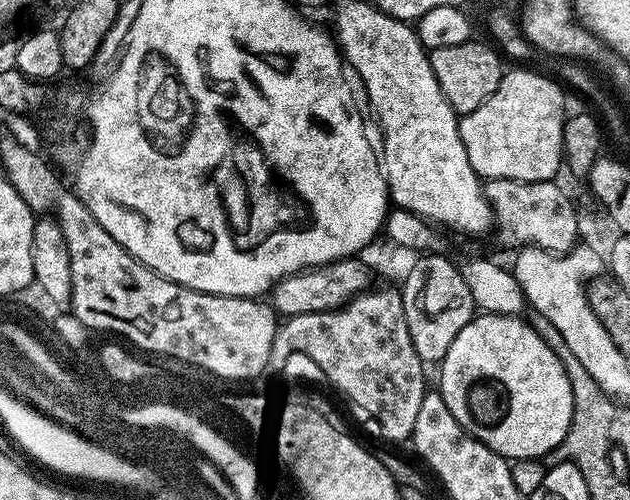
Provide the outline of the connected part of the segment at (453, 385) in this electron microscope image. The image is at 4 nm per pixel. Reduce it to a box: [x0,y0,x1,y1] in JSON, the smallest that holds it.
[437,314,574,460]

